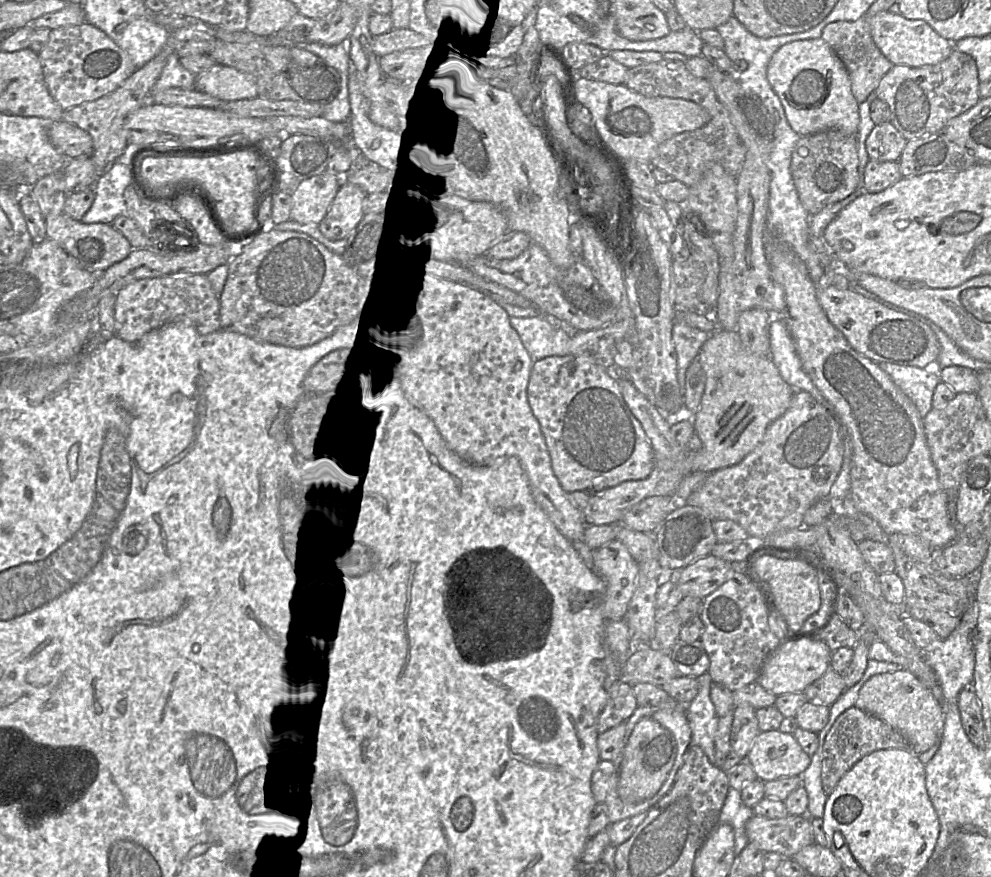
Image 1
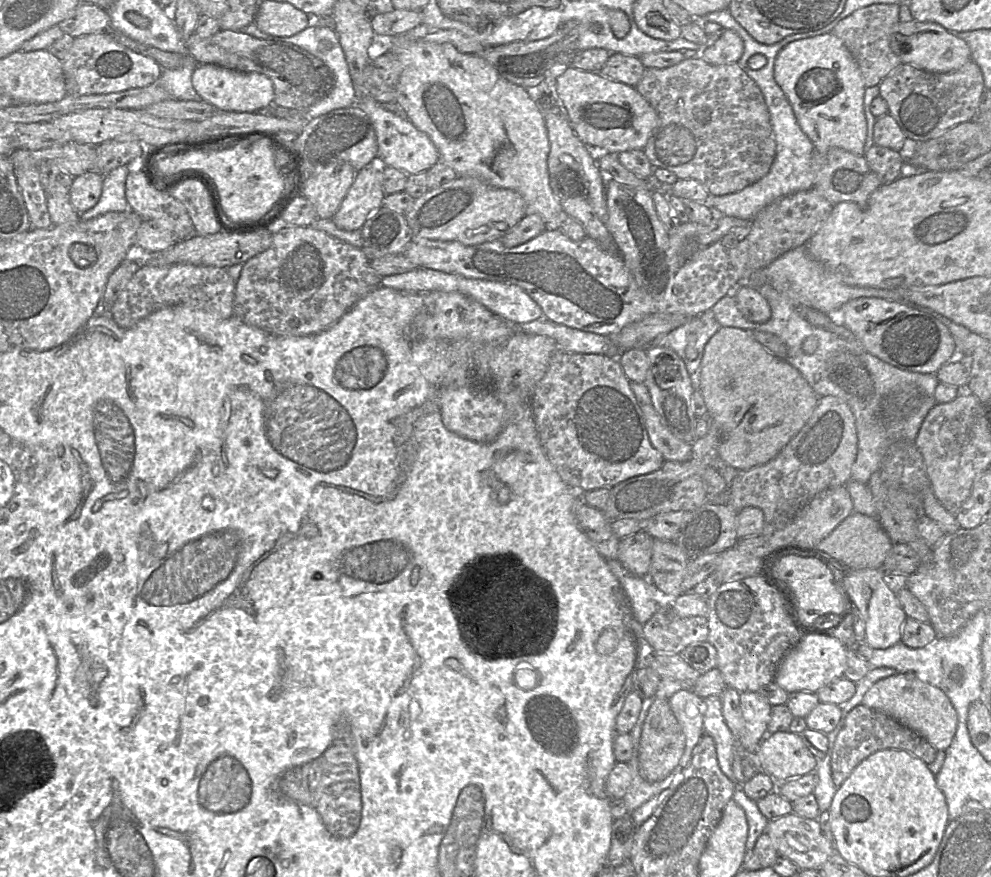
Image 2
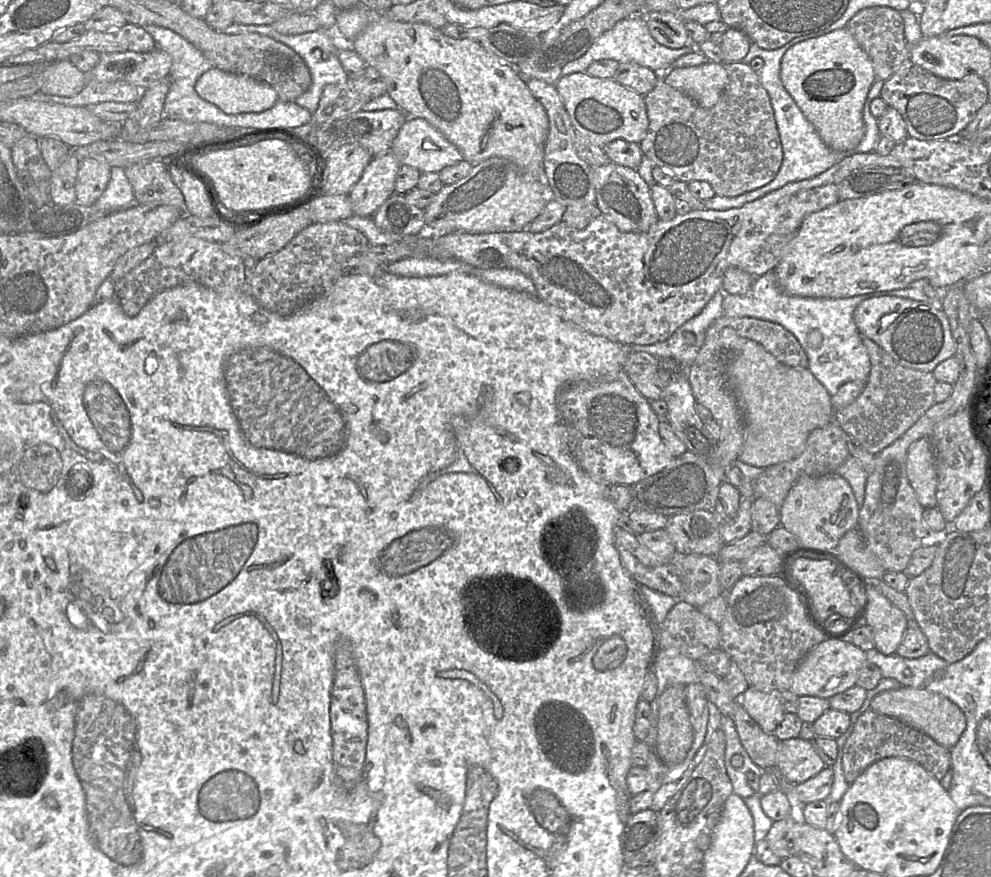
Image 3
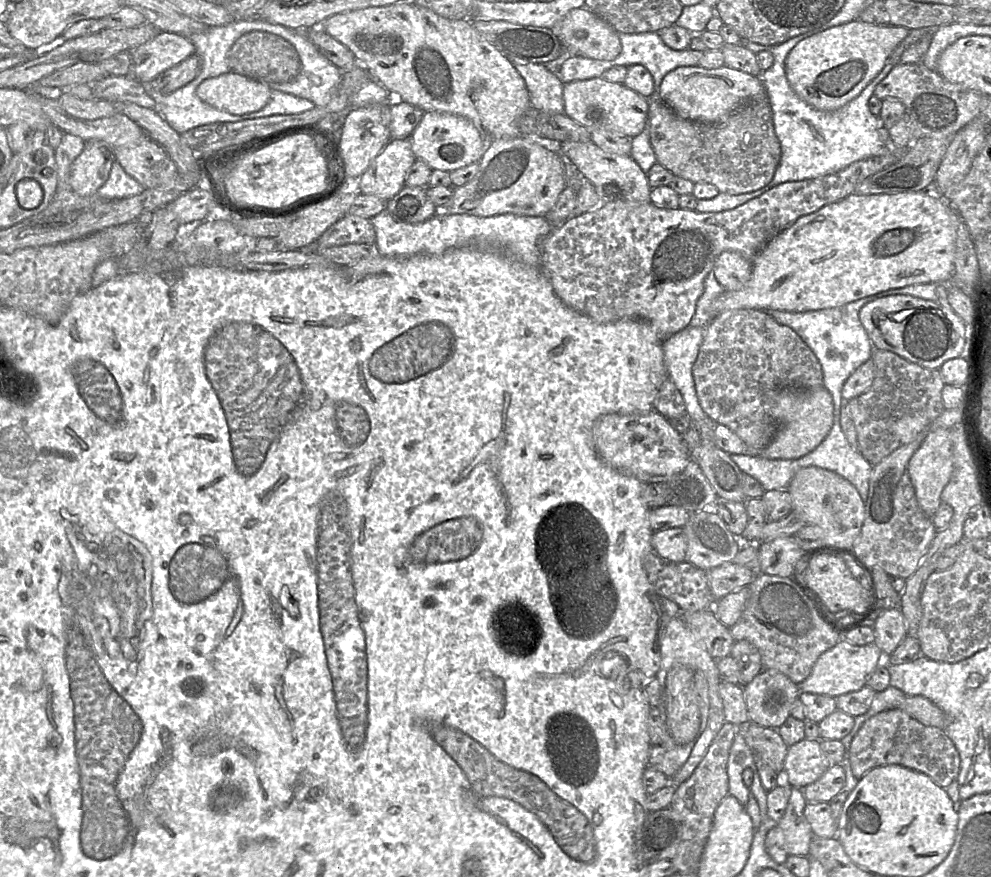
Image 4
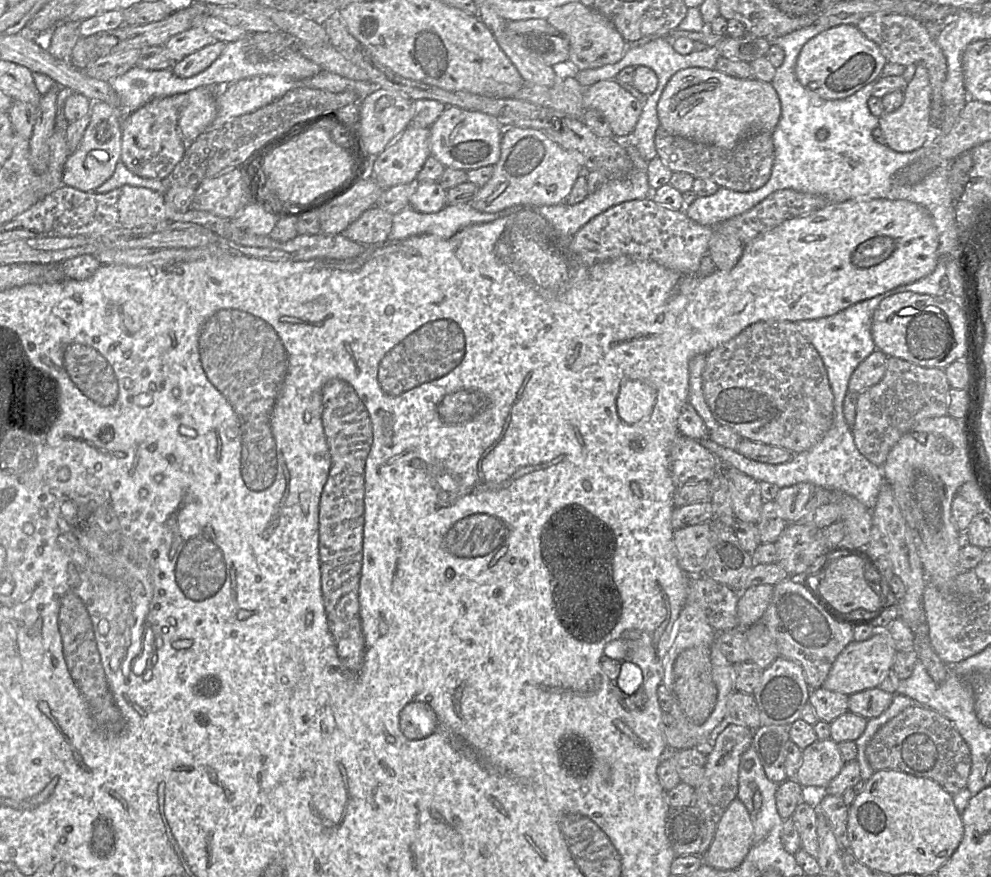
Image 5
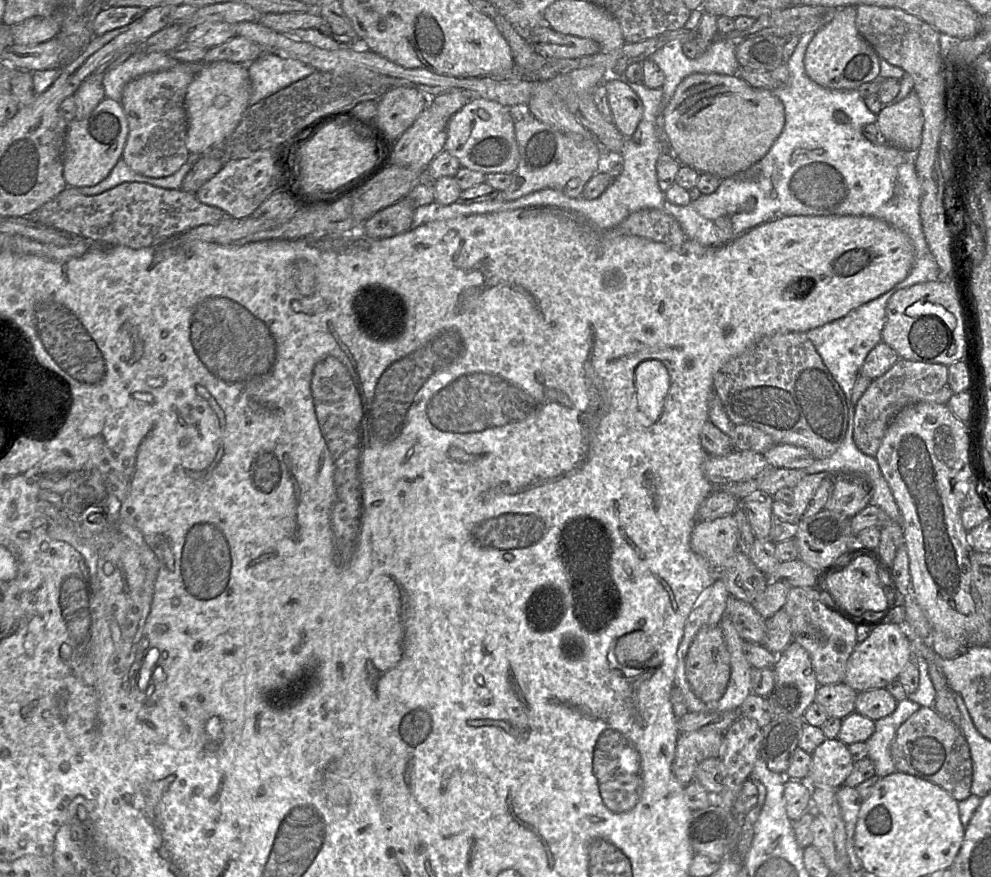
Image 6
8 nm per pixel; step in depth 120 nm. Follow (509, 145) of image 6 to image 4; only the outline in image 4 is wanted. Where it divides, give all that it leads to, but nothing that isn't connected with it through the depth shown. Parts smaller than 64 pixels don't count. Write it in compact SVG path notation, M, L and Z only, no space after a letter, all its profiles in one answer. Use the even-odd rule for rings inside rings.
M425 112L409 139L417 160L425 162L432 170L448 172L479 162L487 146L470 120L444 112Z

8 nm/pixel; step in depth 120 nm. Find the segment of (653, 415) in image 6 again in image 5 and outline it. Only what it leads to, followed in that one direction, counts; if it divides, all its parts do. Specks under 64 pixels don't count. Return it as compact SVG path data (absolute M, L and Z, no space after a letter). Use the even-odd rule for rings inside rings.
M627 381L617 397L617 412L629 424L646 420L655 404L655 389L642 381Z

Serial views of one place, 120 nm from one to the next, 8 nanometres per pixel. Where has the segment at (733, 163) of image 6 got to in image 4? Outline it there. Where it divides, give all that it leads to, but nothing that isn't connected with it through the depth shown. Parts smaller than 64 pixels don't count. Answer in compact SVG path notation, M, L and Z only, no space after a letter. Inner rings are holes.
M700 66L676 68L663 78L658 96L680 117L705 123L720 122L741 104L766 98L766 89L760 77L728 66L714 69Z

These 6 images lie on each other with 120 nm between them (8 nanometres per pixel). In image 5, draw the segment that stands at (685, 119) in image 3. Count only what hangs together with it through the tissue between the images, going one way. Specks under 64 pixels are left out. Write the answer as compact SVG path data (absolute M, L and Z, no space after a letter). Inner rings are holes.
M659 126L655 135L655 147L658 157L673 172L686 172L695 179L709 179L720 187L737 192L754 191L764 186L771 176L775 157L770 132L750 135L740 140L733 148L725 149L671 134Z

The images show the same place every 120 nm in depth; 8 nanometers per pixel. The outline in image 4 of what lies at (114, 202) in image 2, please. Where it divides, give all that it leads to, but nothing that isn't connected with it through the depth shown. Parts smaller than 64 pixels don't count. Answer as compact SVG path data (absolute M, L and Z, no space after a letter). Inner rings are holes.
M116 160L107 181L99 188L97 195L103 200L119 200L140 195L144 190L145 188L128 175Z

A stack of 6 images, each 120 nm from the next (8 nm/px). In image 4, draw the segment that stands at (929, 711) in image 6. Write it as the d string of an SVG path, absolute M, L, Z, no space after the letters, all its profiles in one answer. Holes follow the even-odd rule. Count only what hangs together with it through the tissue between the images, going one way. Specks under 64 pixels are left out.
M899 708L880 712L862 725L851 742L849 761L858 779L876 767L897 764L926 774L943 789L957 780L961 763L959 752L943 729L926 726Z

